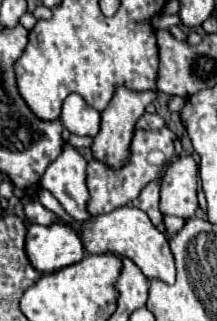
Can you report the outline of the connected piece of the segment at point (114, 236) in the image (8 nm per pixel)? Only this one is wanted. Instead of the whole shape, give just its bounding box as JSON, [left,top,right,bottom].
[82,206,174,284]

